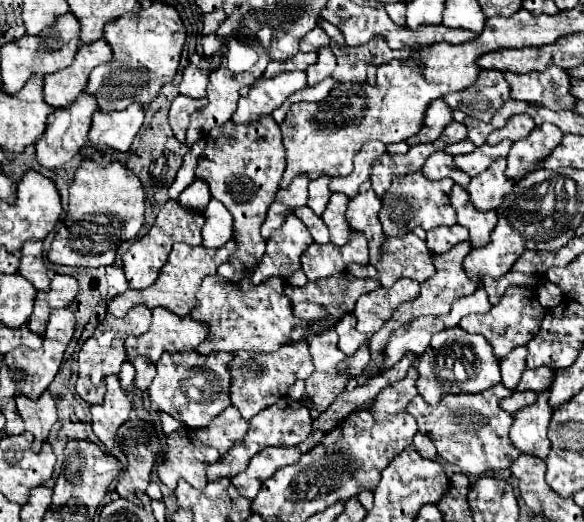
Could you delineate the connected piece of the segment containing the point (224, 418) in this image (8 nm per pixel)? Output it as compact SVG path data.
M229 406L229 410L223 410L217 418L213 418L213 422L209 422L209 426L197 430L197 434L203 444L217 448L219 454L225 454L235 444L235 440L245 436L247 430L249 422L237 414L235 406Z

